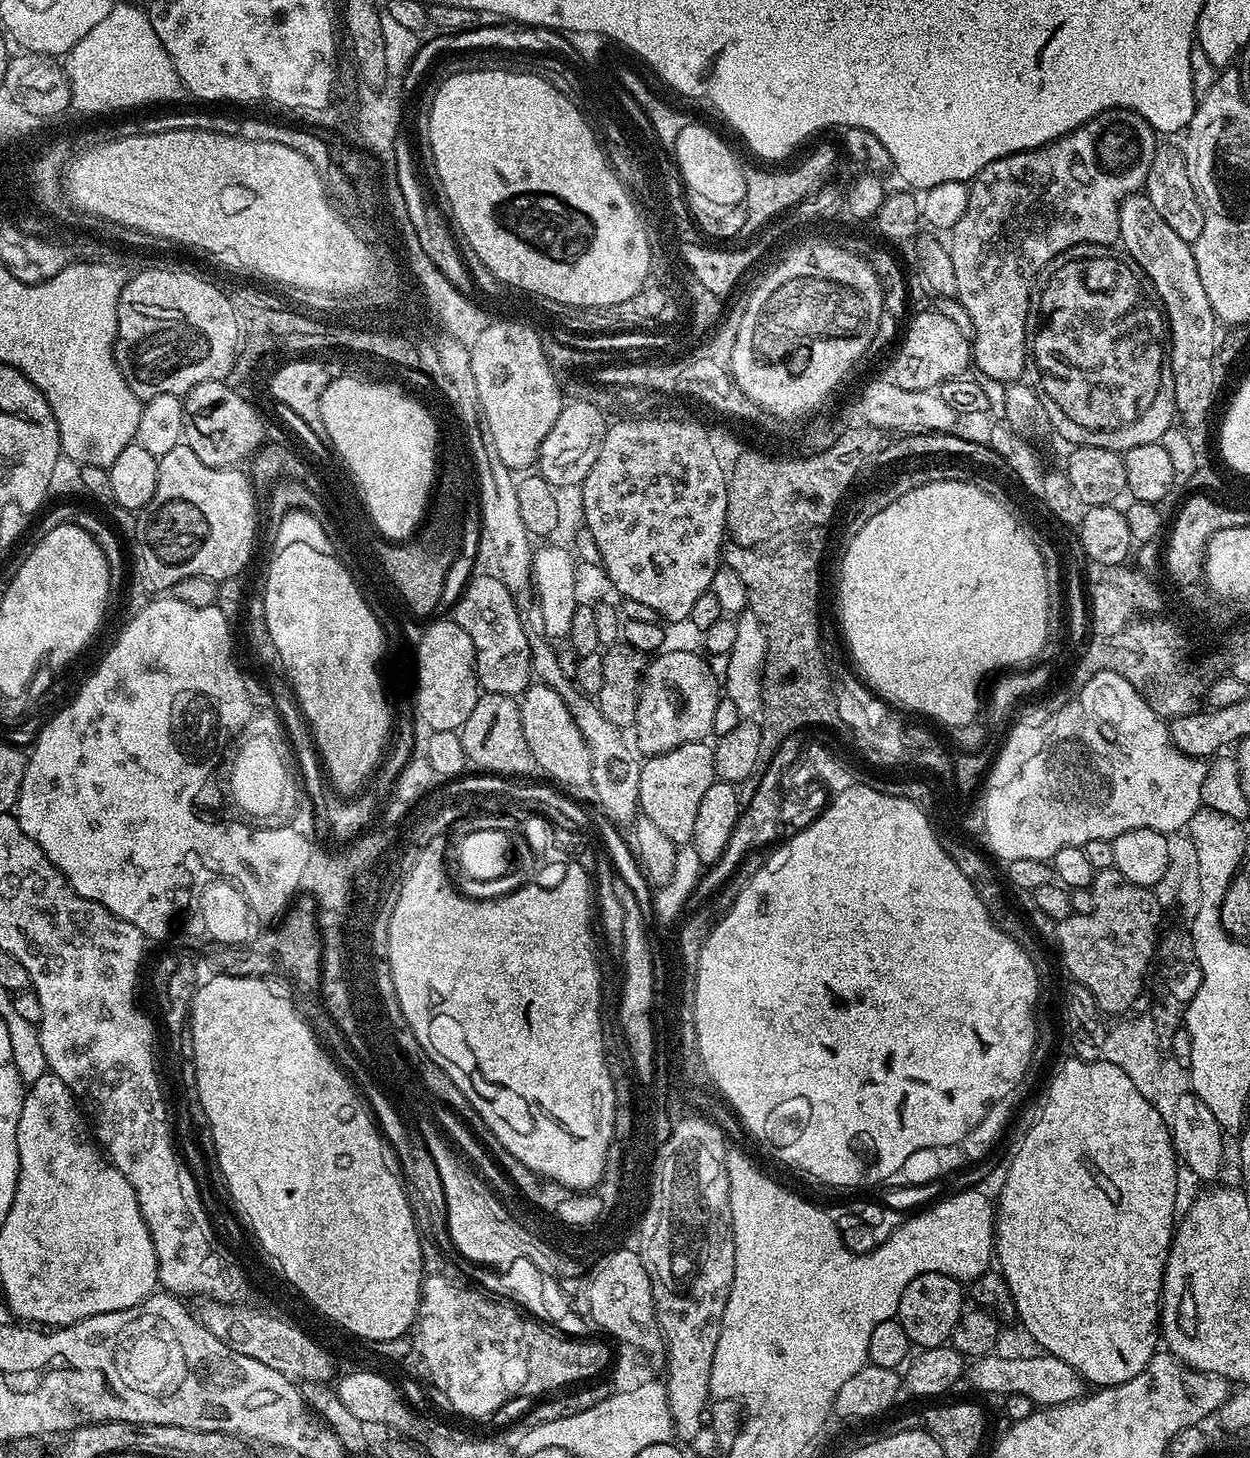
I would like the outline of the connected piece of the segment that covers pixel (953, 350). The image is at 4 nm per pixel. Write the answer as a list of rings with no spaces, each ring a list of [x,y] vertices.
[[[920,312],[908,324],[908,329],[903,329],[902,338],[904,341],[900,344],[900,349],[896,352],[896,357],[892,360],[892,372],[890,378],[902,390],[926,390],[937,389],[947,380],[953,380],[956,376],[967,373],[970,368],[972,358],[972,349],[970,347],[969,337],[964,336],[964,332],[947,316],[944,312]]]

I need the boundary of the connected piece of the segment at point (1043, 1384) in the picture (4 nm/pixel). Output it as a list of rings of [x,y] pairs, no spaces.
[[[1029,1354],[1020,1358],[1000,1358],[996,1355],[982,1356],[980,1359],[973,1359],[966,1368],[967,1383],[972,1383],[980,1392],[997,1392],[1001,1398],[1009,1396],[1025,1396],[1030,1398],[1033,1405],[1051,1406],[1054,1404],[1065,1404],[1066,1402],[1074,1402],[1085,1395],[1086,1382],[1078,1374],[1078,1370],[1074,1370],[1074,1366],[1070,1366],[1066,1362],[1062,1362],[1058,1358],[1047,1354]]]

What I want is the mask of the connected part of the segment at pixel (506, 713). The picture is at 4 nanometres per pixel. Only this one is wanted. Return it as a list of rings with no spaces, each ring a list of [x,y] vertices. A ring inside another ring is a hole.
[[[484,692],[478,702],[474,702],[470,718],[466,718],[458,731],[469,765],[481,773],[493,777],[520,778],[518,776],[524,776],[536,768],[536,759],[530,754],[530,745],[526,743],[526,734],[522,730],[520,706],[513,697]]]

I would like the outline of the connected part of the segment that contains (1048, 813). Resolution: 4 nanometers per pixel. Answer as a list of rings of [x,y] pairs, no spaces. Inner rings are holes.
[[[1099,672],[1085,684],[1079,685],[1078,691],[1080,693],[1073,700],[1066,701],[1053,716],[1046,717],[1041,724],[1013,723],[1012,733],[1004,740],[1004,749],[998,754],[996,752],[991,761],[991,767],[982,784],[982,788],[988,792],[988,821],[982,824],[982,831],[988,839],[989,850],[1003,862],[1016,859],[1038,859],[1048,862],[1054,854],[1058,854],[1058,850],[1062,850],[1062,846],[1083,848],[1084,844],[1091,840],[1113,841],[1116,836],[1139,828],[1158,832],[1163,828],[1176,828],[1177,825],[1189,823],[1195,812],[1202,807],[1200,803],[1202,782],[1206,782],[1208,764],[1199,756],[1182,754],[1182,750],[1172,745],[1165,717],[1159,716],[1144,701],[1142,694],[1138,694],[1138,690],[1134,690],[1134,686],[1130,686],[1130,682],[1122,678],[1122,674]]]

